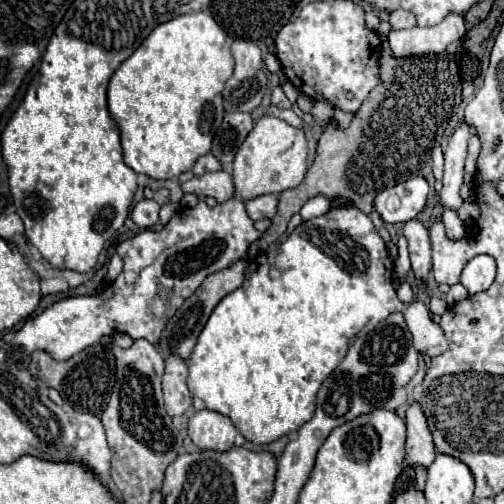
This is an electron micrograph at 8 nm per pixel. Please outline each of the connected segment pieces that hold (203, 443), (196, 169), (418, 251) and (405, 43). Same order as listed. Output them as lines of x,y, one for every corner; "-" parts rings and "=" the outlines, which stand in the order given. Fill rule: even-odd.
213,410
195,412
189,420
189,438
199,450
217,450
227,452
235,444
237,430
233,422
=
205,154
205,156
201,156
201,158
195,162
195,166
193,166
193,174
219,172
219,170
223,170
223,166
221,166
221,162
219,162
213,154
=
413,218
403,224
403,234
409,242
409,252
411,252
411,266
417,276
417,282
423,284
429,268
431,268
431,240
429,240
429,230
423,226
421,220
=
449,14
443,22
421,28
413,26
407,30
393,30
389,34
391,52
397,58
419,56
419,54
439,54
445,52
449,44
461,40
467,32
463,14

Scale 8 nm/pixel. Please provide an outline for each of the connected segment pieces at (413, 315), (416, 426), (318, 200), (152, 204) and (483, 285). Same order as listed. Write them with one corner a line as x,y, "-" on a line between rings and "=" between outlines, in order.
415,300
415,302
407,304
403,316
405,316
407,328
413,336
413,344
415,344
417,352
421,352
429,358
435,358
447,350
447,338
445,338
441,326
431,320
431,312
425,306
425,302
=
415,402
407,410
407,444
405,444
405,466
417,468
423,466
425,470
435,460
435,448
431,440
431,432
427,428
427,420
421,412
421,406
=
315,196
315,198
311,198
311,200
301,208
299,214
301,214
303,220
311,220
311,218
317,218
317,216
327,214
331,208
333,208
333,204
331,204
329,198
325,198
325,196
=
141,200
135,204
131,218
141,230
153,228
159,222
159,204
155,200
=
479,254
467,262
461,274
461,284
469,290
469,294
477,294
487,290
495,280
495,258
487,254

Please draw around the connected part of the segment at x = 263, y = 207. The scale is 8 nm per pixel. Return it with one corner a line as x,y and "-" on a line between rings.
267,194
267,196
259,196
253,198
249,202
245,202
247,212
253,220
263,220
263,218
273,218
275,216
275,206
279,204
279,198
275,194

